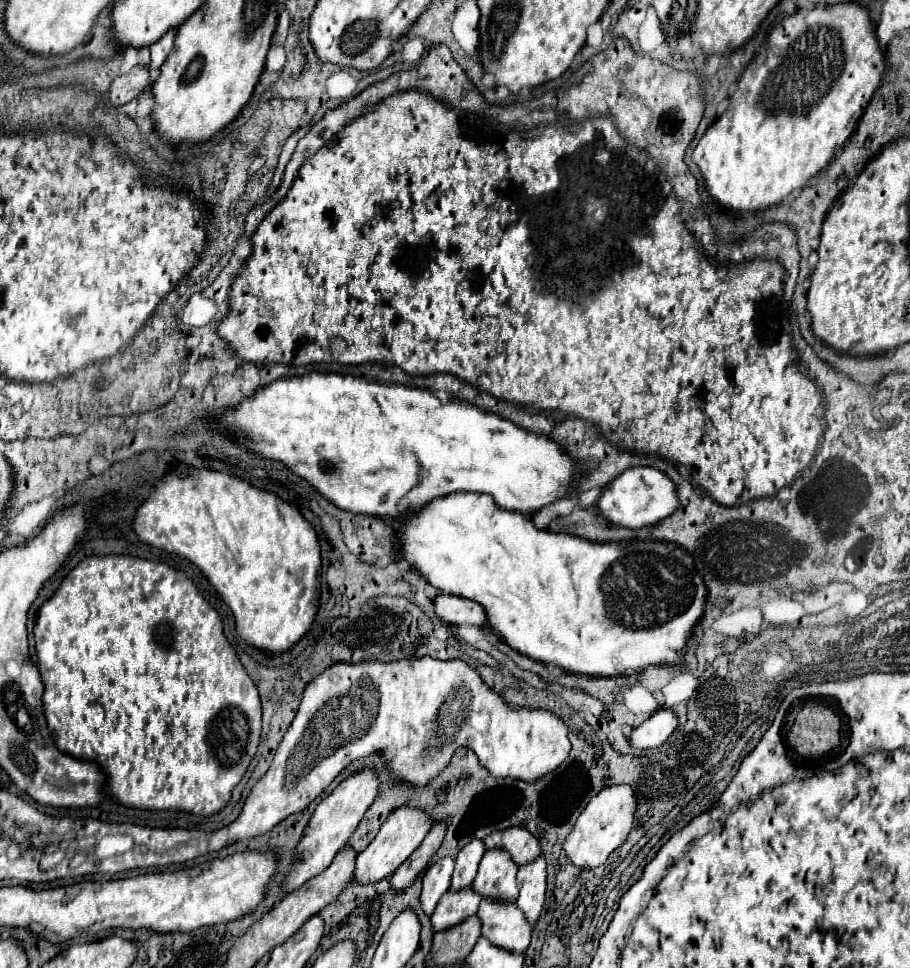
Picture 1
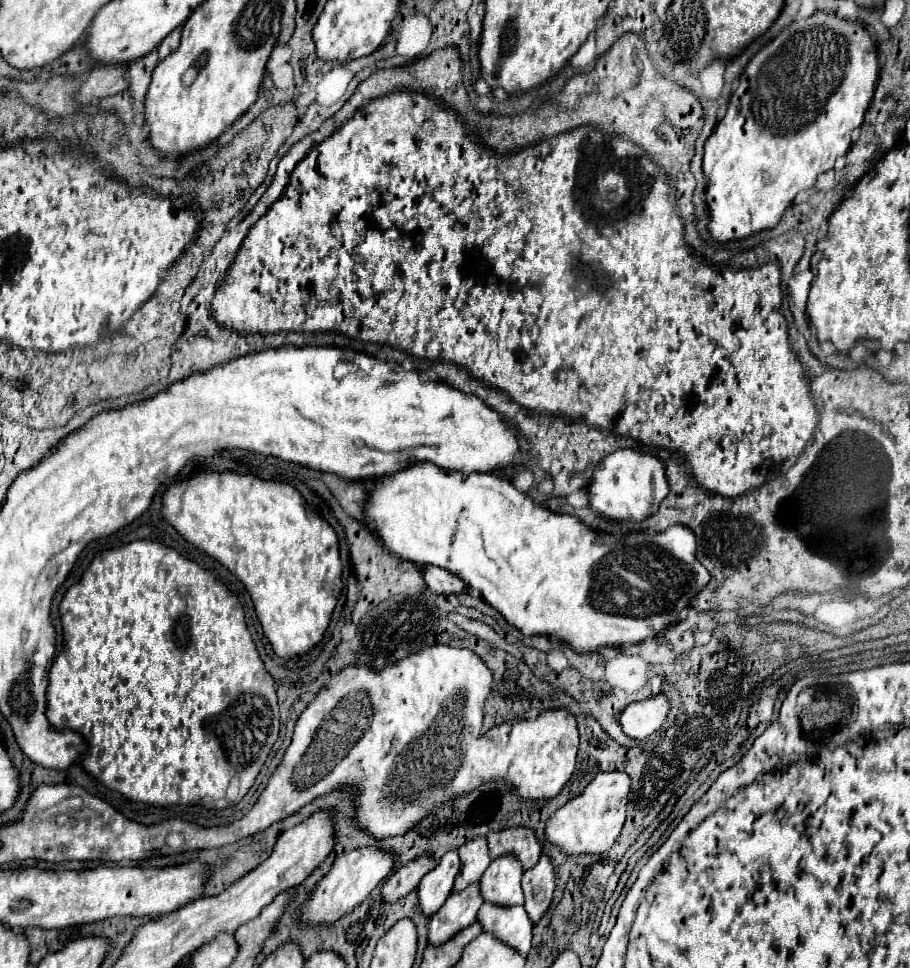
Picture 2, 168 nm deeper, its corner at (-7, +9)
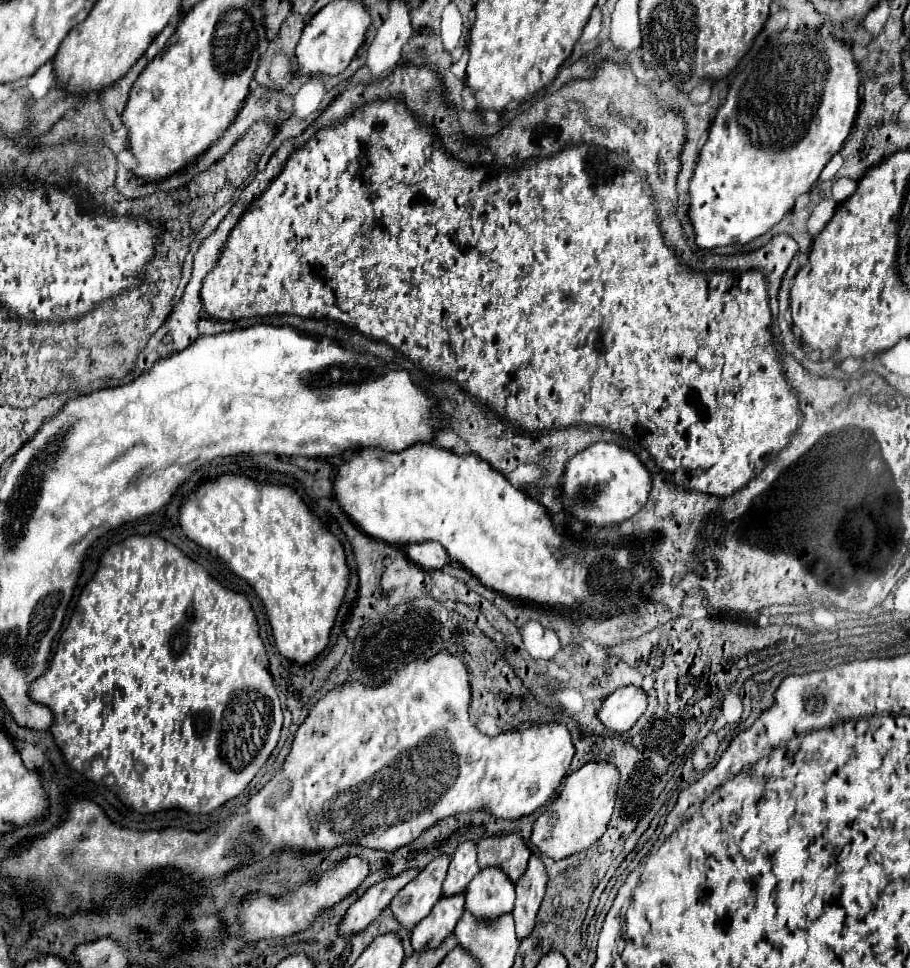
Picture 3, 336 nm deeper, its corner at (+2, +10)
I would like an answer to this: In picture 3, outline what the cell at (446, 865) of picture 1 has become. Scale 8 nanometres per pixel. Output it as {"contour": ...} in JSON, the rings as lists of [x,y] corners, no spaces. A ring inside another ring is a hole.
{"contour":[[[450,856],[434,858],[412,882],[408,882],[390,902],[390,910],[396,920],[412,930],[422,918],[426,918],[432,906],[442,898],[442,882],[446,878]]]}

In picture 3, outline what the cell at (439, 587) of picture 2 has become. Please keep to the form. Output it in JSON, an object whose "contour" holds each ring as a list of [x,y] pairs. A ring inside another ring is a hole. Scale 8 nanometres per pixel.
{"contour":[[[412,542],[412,546],[406,546],[406,552],[428,570],[440,570],[448,562],[448,554],[444,554],[444,548],[436,546],[436,542]]]}

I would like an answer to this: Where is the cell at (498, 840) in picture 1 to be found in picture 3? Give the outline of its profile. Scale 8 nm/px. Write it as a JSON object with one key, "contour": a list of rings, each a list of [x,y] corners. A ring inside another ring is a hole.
{"contour":[[[516,834],[482,838],[478,842],[478,866],[502,868],[514,884],[528,868],[528,858],[530,858],[530,850]]]}

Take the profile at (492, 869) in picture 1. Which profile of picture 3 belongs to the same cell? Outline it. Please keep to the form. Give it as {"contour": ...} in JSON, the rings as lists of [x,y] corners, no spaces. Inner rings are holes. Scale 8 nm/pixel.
{"contour":[[[484,868],[468,884],[466,910],[480,922],[492,922],[514,908],[514,884],[500,868]]]}

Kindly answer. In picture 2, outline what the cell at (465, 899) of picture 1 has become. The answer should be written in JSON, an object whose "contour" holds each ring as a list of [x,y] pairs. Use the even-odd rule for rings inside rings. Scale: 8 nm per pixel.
{"contour":[[[469,885],[463,891],[453,891],[445,901],[445,907],[431,917],[429,923],[429,943],[439,945],[459,933],[465,925],[471,925],[477,919],[477,911],[483,905],[483,895],[479,885]]]}

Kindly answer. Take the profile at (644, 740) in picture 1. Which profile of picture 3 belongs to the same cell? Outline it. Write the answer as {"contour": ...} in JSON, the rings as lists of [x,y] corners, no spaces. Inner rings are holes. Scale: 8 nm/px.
{"contour":[[[622,686],[602,700],[598,718],[606,728],[614,732],[626,732],[634,726],[634,722],[642,716],[644,710],[646,710],[644,690],[636,686]]]}

